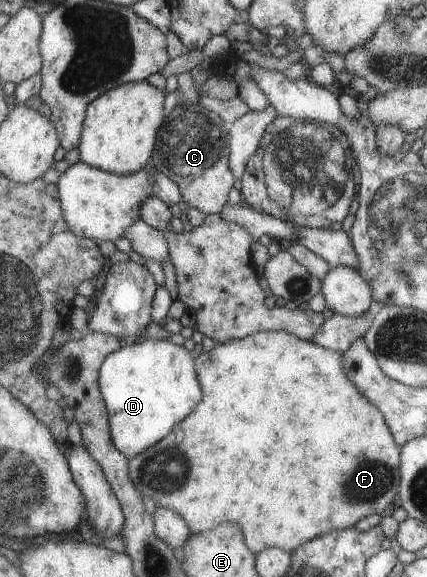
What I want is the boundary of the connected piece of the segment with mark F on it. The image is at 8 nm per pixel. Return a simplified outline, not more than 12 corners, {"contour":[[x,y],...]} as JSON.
{"contour":[[260,331],[128,461],[192,533],[288,553],[382,511],[399,443],[343,354]]}

